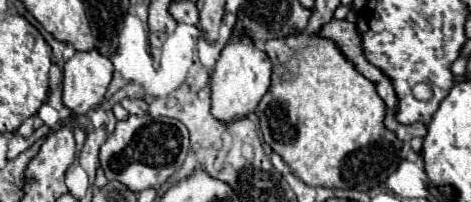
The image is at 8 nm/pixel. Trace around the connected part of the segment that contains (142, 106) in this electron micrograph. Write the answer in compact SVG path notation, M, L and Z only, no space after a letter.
M125 98L125 100L121 102L121 106L123 106L129 114L135 114L135 116L147 114L147 108L149 108L149 104L147 104L145 100L129 100L129 98Z

